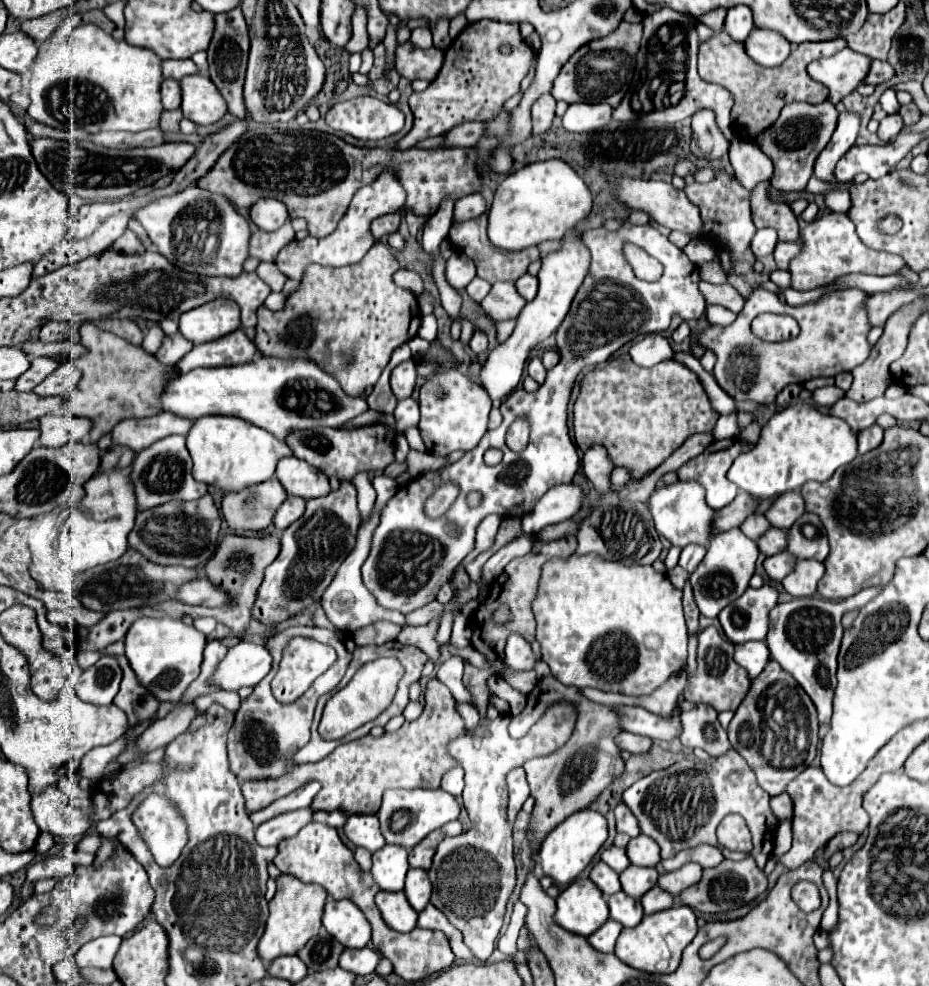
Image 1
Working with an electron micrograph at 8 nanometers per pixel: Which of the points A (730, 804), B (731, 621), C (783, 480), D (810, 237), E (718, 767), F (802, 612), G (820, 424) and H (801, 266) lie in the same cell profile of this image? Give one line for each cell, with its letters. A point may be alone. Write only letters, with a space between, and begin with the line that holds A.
A E
B
C G
D H
F

